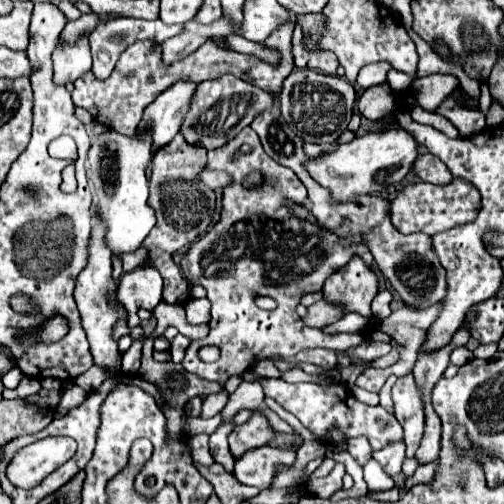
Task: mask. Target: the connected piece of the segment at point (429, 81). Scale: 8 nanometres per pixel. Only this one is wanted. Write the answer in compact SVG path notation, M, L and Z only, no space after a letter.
M430 74L416 78L410 86L410 92L424 110L436 110L448 94L458 88L458 78L450 74Z

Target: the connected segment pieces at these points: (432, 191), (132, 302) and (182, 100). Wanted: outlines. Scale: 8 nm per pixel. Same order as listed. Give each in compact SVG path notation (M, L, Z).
M454 178L450 186L434 186L434 184L410 184L398 192L398 196L392 200L392 224L402 232L402 234L412 234L412 232L424 232L424 234L438 234L444 230L450 230L454 226L474 222L478 218L480 210L480 194L466 182L464 178Z
M150 264L124 274L118 282L118 300L128 310L128 326L130 330L134 330L140 324L136 310L154 310L154 306L158 306L158 302L162 300L162 276Z
M174 82L174 86L170 86L170 90L162 92L146 110L144 110L144 118L138 126L144 128L146 124L152 130L152 152L158 150L160 146L168 144L170 138L174 138L180 130L182 118L186 114L186 110L190 110L190 102L194 98L194 90L198 88L196 82Z

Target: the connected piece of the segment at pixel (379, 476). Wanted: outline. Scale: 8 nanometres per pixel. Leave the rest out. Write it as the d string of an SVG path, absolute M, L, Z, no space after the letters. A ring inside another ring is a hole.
M370 460L364 466L363 471L369 492L385 491L395 487L393 478L386 476L386 472L374 460Z

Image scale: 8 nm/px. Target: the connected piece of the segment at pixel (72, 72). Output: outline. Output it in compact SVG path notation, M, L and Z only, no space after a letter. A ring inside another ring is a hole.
M82 38L74 46L62 46L54 50L52 62L54 62L54 82L62 86L66 86L68 82L74 82L76 78L80 78L92 68L88 40Z

